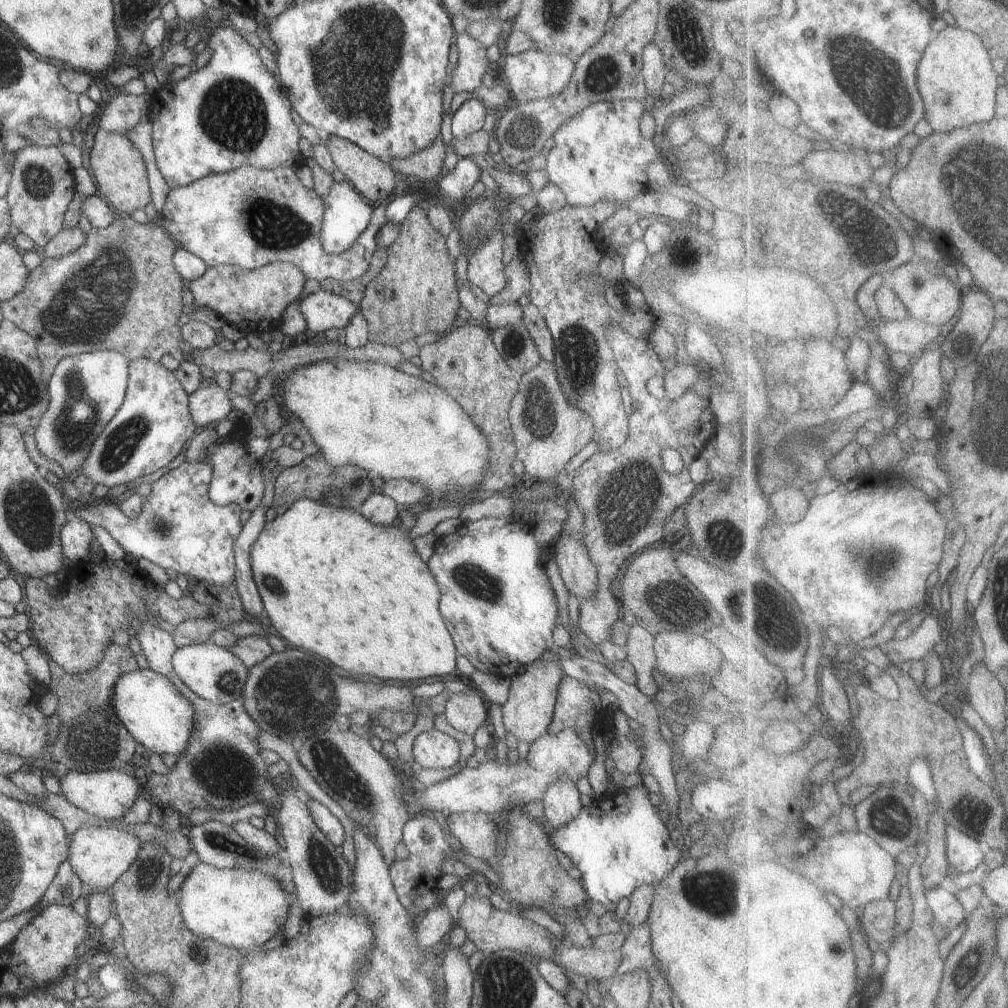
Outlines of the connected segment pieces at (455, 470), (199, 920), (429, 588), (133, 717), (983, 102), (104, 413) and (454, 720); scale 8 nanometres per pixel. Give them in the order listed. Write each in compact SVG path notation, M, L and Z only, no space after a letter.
M326 359L321 360L320 362L308 363L307 365L302 365L301 367L291 370L290 374L288 374L287 380L284 380L284 386L282 386L282 388L284 390L284 392L281 392L282 409L284 409L287 412L287 414L293 419L302 422L303 426L310 433L310 436L312 436L312 440L314 440L316 446L318 446L320 452L324 455L324 458L332 466L339 467L344 465L356 465L360 468L363 468L364 470L367 470L368 472L372 472L373 476L382 476L382 478L384 478L385 481L390 479L408 479L409 481L419 482L427 488L427 493L429 494L429 496L433 497L437 494L441 496L446 496L446 498L448 499L448 504L451 505L463 505L473 501L474 499L481 499L482 497L486 496L483 493L481 493L481 495L478 496L478 492L480 491L478 491L477 488L479 487L479 482L481 481L481 478L484 476L484 473L486 472L485 468L487 467L487 462L489 461L488 439L484 436L483 432L480 432L480 429L474 424L474 422L472 422L472 419L464 412L464 409L445 390L442 390L437 385L431 385L421 377L413 377L412 375L404 373L404 371L400 371L399 369L383 365L382 363L373 363L370 361L351 361L348 359Z
M199 862L192 870L189 870L186 879L176 893L176 900L181 917L197 937L213 941L239 950L254 950L264 946L280 926L283 926L288 918L288 912L296 901L290 903L287 893L280 887L278 880L270 878L258 871L244 869L217 869L208 863Z
M300 499L284 514L267 521L260 536L256 542L253 542L249 550L249 557L252 574L267 614L267 626L280 636L289 648L304 649L309 653L322 656L322 658L330 660L339 670L345 670L352 676L367 675L382 680L410 682L410 680L420 680L420 678L430 678L430 676L450 676L457 670L457 650L439 609L440 587L432 576L427 563L416 552L413 540L399 526L377 525L358 511L326 506L314 499Z
M139 669L118 677L111 696L112 706L120 722L150 753L174 754L184 752L191 732L195 729L192 703L180 694L168 677L152 669Z
M948 26L934 38L920 64L920 86L924 100L928 102L928 120L938 132L952 132L996 118L1000 88L998 72L988 46L970 30Z
M97 350L66 356L46 382L49 403L35 428L38 450L62 466L66 477L78 476L95 438L122 406L129 381L129 360L116 351Z
M471 685L471 692L468 694L460 692L450 695L445 706L445 715L452 728L473 735L482 723L488 722L487 707L479 689Z

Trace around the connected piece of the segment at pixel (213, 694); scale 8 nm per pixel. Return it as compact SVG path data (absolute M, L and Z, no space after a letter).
M212 642L186 645L173 654L172 664L177 677L188 688L215 705L223 705L243 696L243 686L249 675L249 668L232 651L214 645Z

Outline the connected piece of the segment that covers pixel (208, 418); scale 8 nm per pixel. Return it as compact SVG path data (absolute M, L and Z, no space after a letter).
M214 381L189 394L189 411L199 429L222 420L232 410L229 391L220 388Z

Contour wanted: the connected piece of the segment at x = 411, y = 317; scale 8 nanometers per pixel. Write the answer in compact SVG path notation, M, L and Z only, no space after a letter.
M421 205L414 207L401 222L399 232L387 248L385 267L367 284L363 300L358 306L368 323L369 340L397 347L427 332L445 334L459 323L457 314L461 306L455 275L457 266L450 260L445 237L428 221L427 210Z

